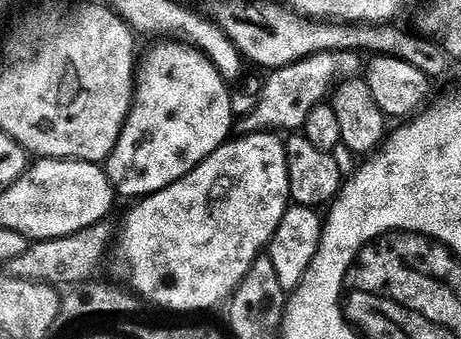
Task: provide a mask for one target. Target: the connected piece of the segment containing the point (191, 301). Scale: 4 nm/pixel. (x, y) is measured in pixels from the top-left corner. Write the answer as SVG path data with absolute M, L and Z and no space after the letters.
M261 132L253 136L238 136L228 140L216 152L207 156L193 172L185 178L176 180L168 188L150 194L144 199L135 201L134 206L126 214L126 223L122 226L122 258L126 261L126 270L130 273L129 289L143 303L151 302L162 310L171 310L174 314L194 314L197 310L214 310L231 297L238 285L248 275L253 262L264 254L274 239L276 228L291 205L290 181L288 180L288 160L286 159L286 143L277 133Z

